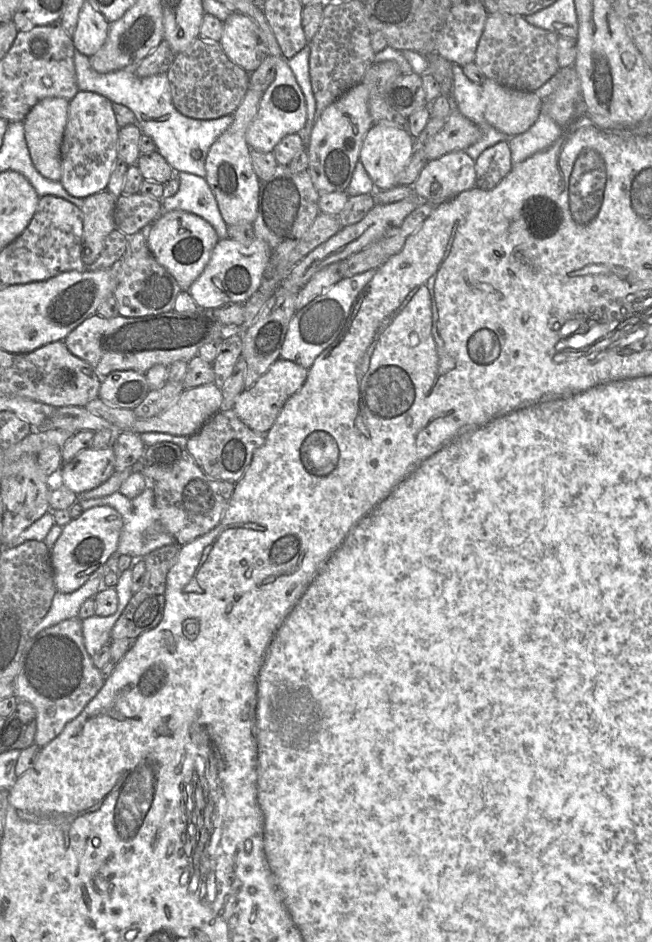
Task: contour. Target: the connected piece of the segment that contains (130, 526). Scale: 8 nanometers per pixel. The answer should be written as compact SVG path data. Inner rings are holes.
M149 483L148 487L146 487L133 499L129 499L121 494L120 491L116 491L108 496L81 500L79 503L83 511L86 511L94 506L108 505L114 508L121 515L123 526L117 547L118 555L116 557L118 558L121 555L129 555L134 559L142 559L146 554L158 548L175 543L174 537L169 534L158 522L158 512L154 503L154 492ZM151 526L154 526L154 529L151 532L151 534L153 534L153 539L147 540L145 538L145 532Z

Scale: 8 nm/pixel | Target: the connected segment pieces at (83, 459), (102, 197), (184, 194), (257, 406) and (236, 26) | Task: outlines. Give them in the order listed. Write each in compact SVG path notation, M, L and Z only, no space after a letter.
M89 447L62 465L60 484L78 495L100 486L114 472L115 456L112 447Z
M107 190L84 198L82 259L86 264L96 260L105 238L116 229L114 208L116 198Z
M187 172L175 173L179 178L179 189L173 196L162 200L160 214L174 210L193 213L213 227L219 240L227 238L228 225L205 178Z
M278 358L251 387L244 389L237 396L232 410L248 428L265 435L274 424L286 400L302 387L306 377L306 368Z
M233 12L223 21L219 44L228 58L251 73L268 56L257 24L248 16Z

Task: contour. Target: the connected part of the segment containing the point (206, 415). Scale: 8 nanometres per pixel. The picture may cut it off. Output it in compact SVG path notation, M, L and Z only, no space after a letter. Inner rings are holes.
M214 383L185 389L170 408L154 417L138 419L133 428L122 432L161 432L189 437L220 410L222 399L221 390Z

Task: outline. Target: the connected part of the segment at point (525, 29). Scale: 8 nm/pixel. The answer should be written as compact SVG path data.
M491 13L479 39L474 62L486 78L508 88L534 92L559 70L557 41L558 35L528 23L523 16Z

